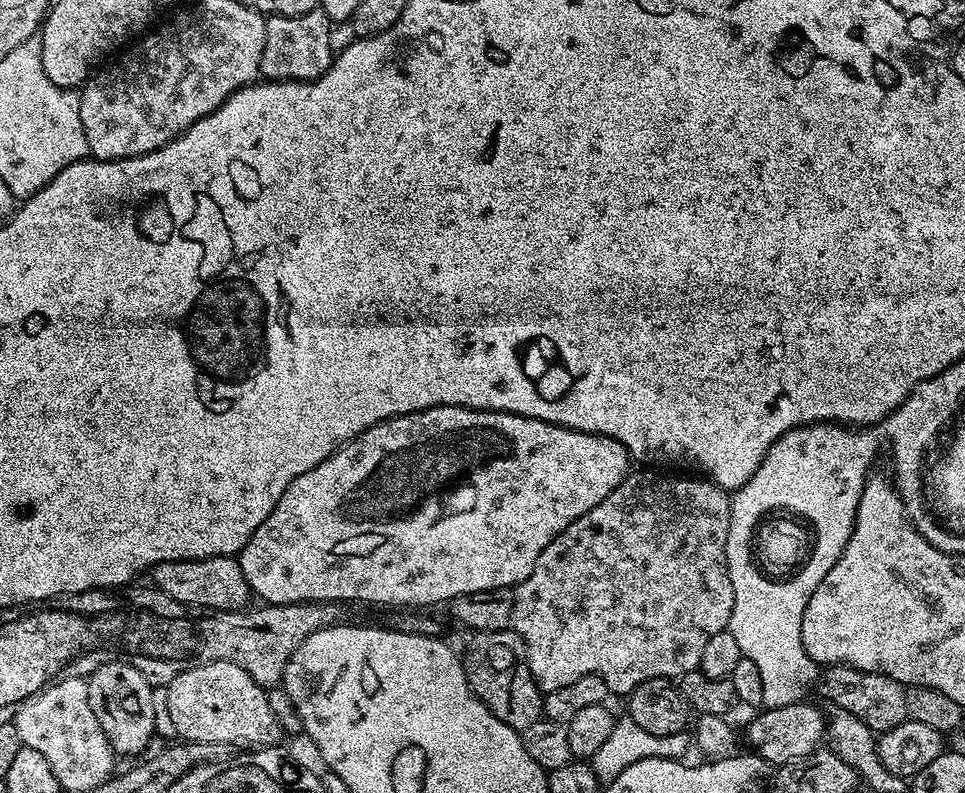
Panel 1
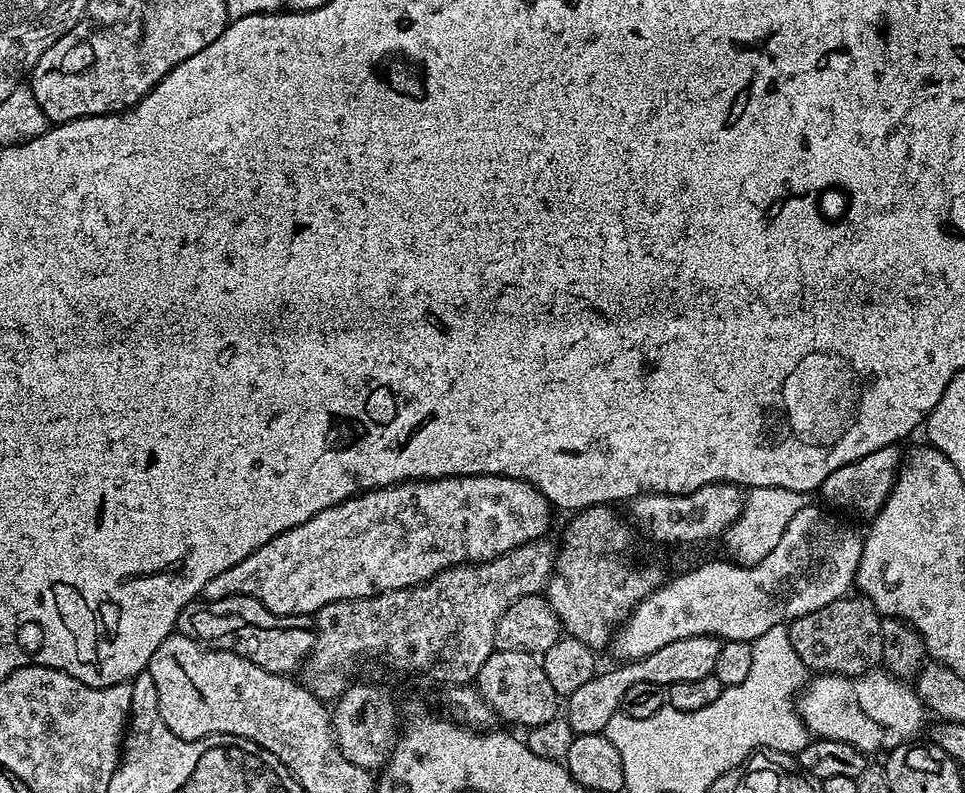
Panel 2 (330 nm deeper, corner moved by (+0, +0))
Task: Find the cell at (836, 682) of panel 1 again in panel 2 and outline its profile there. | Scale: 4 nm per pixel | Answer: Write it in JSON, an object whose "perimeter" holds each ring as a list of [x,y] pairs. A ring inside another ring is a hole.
{"perimeter":[[[847,594],[820,610],[798,617],[787,625],[790,646],[808,667],[809,673],[829,676],[860,676],[880,664],[882,617],[869,600]]]}

